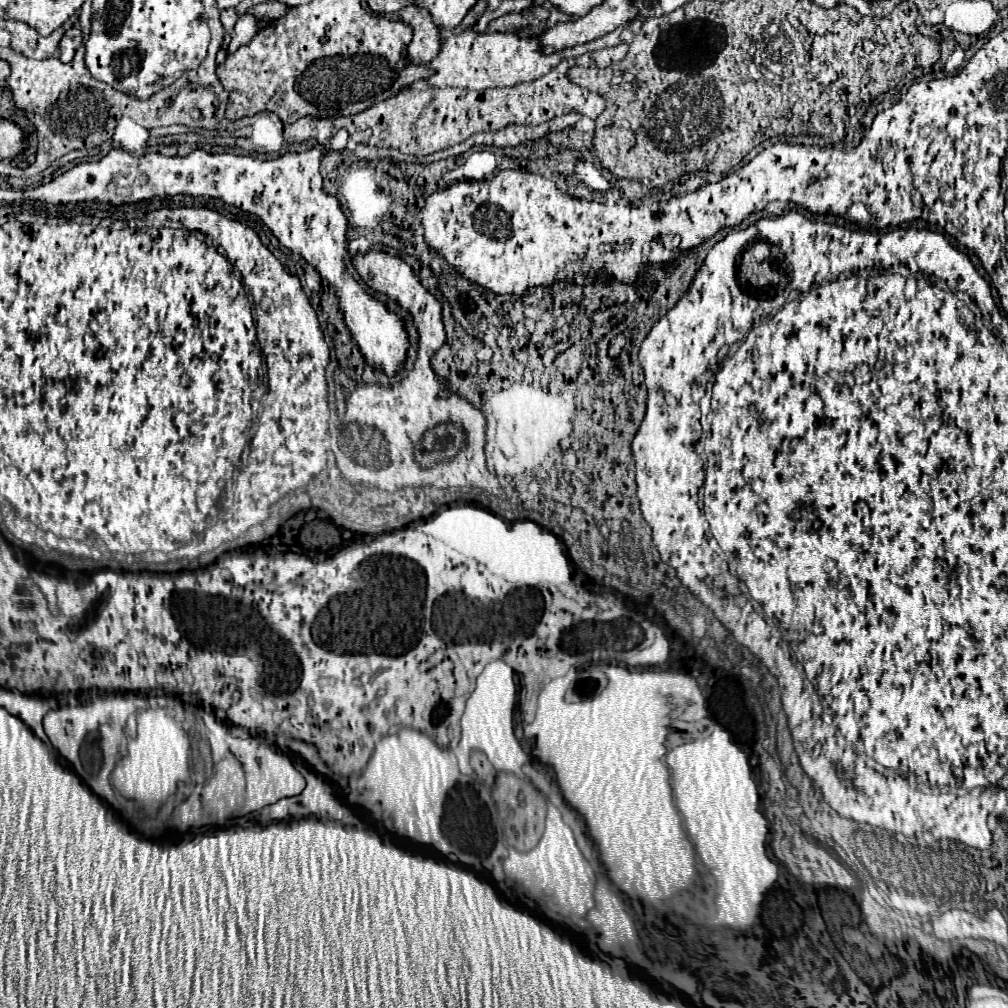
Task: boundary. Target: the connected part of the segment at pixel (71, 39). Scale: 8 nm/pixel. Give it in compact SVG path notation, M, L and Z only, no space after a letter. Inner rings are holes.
M72 26L72 28L68 28L66 32L64 32L64 36L62 36L62 40L60 40L60 44L58 44L58 58L60 58L60 62L70 62L72 58L74 58L74 52L76 52L76 48L82 44L82 34L80 34L80 28L78 26Z

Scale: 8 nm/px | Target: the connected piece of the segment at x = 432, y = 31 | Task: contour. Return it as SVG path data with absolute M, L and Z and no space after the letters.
M406 6L398 12L398 18L406 24L410 24L414 36L412 42L406 48L408 60L412 64L428 64L430 60L434 60L440 52L442 40L440 40L440 30L438 26L432 22L432 16L426 8L420 6Z

